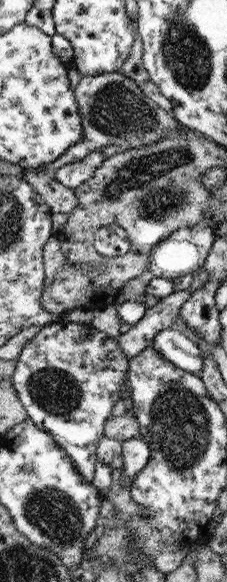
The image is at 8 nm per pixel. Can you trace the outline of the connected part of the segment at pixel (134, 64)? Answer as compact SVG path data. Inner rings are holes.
M136 32L136 40L131 48L131 54L120 71L124 76L131 77L148 97L151 97L152 100L156 101L156 104L160 105L160 108L173 116L173 104L158 90L143 65L143 42L138 38L138 32Z

